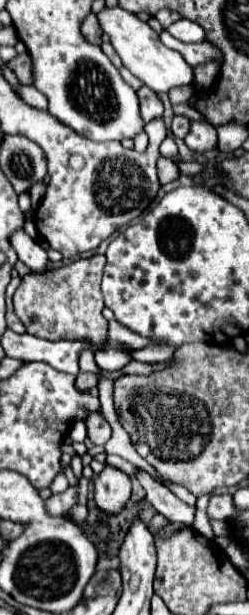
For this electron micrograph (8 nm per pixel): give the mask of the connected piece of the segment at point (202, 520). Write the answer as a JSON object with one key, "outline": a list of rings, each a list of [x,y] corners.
{"outline":[[[199,494],[199,496],[197,496],[196,513],[192,528],[202,536],[205,536],[205,538],[214,541],[214,533],[207,515],[208,503],[209,496],[207,496],[207,494]]]}

